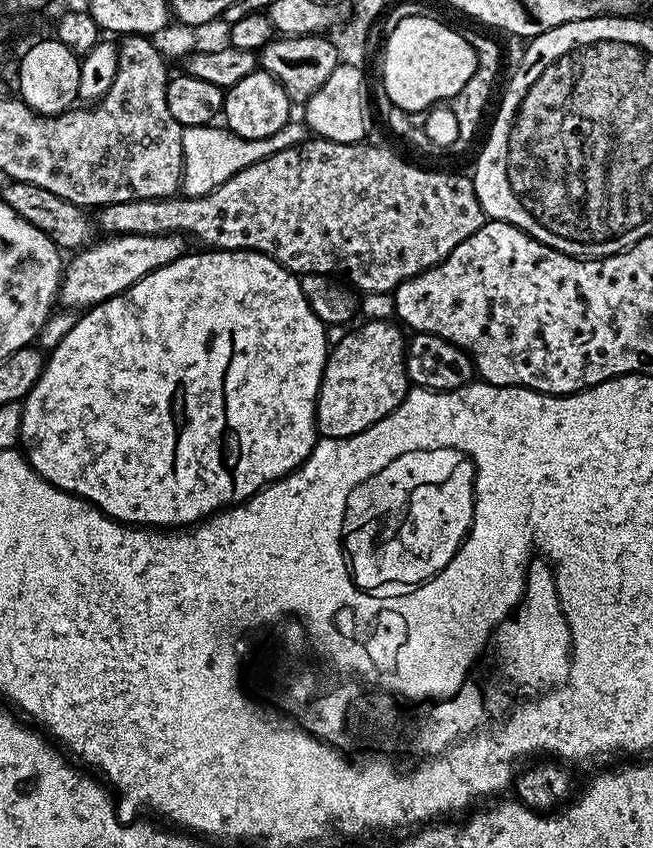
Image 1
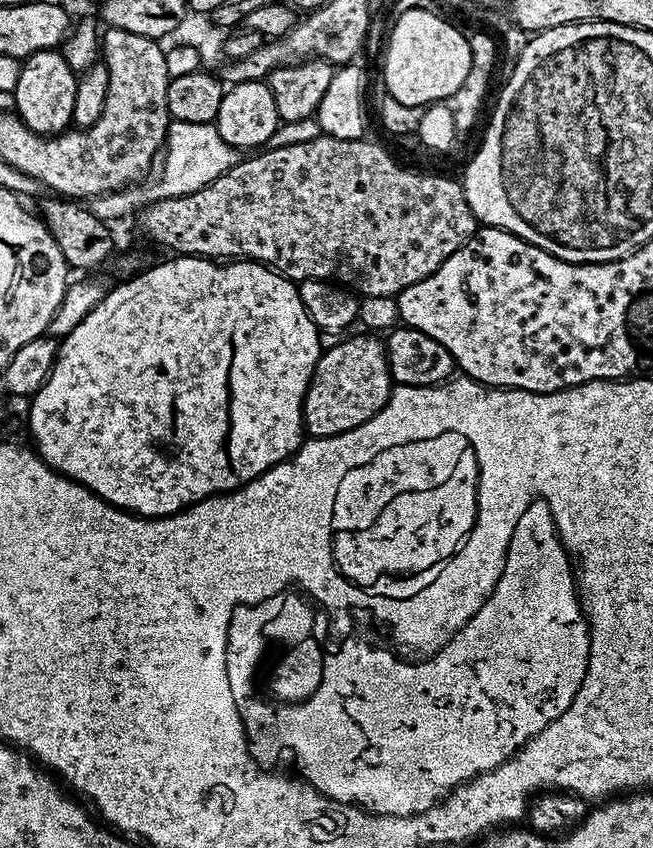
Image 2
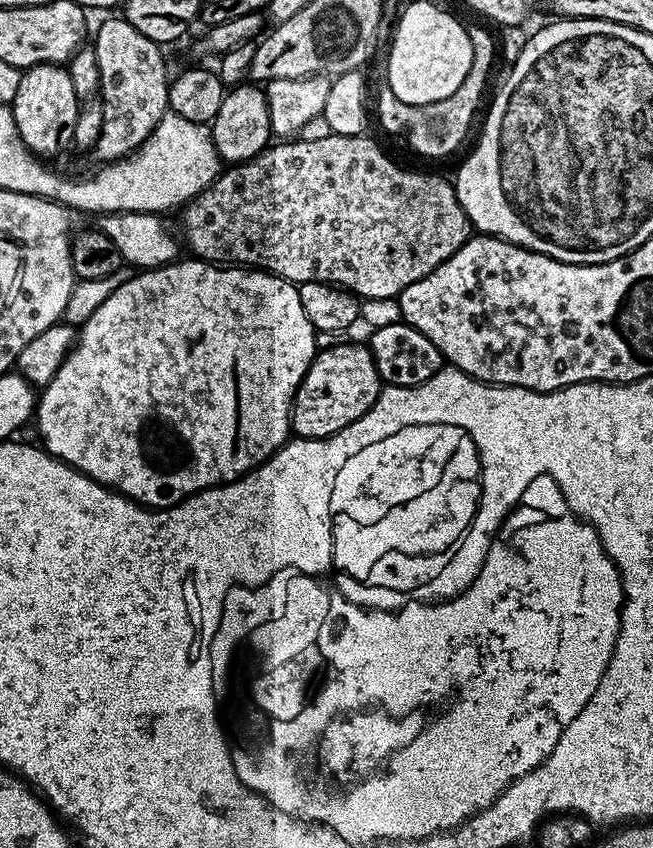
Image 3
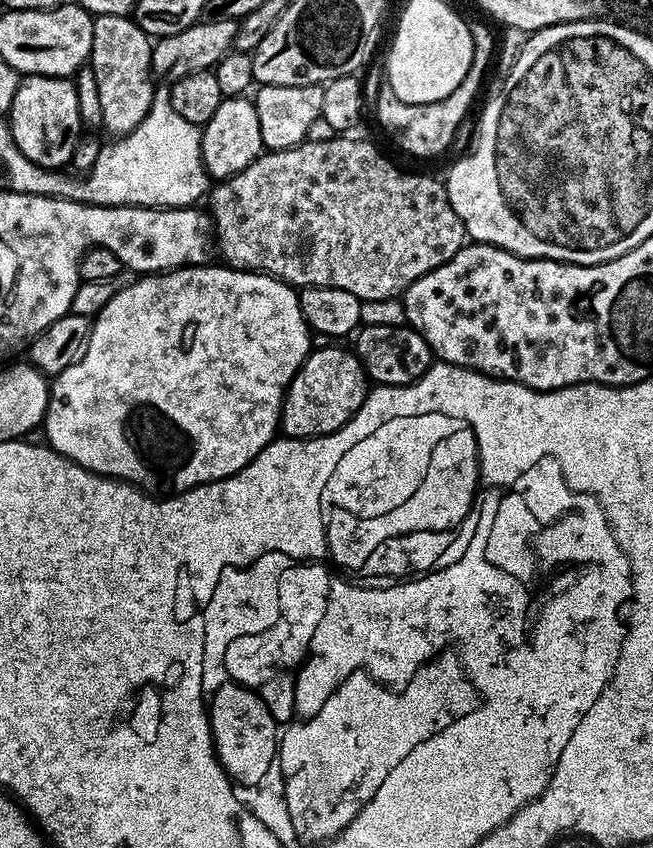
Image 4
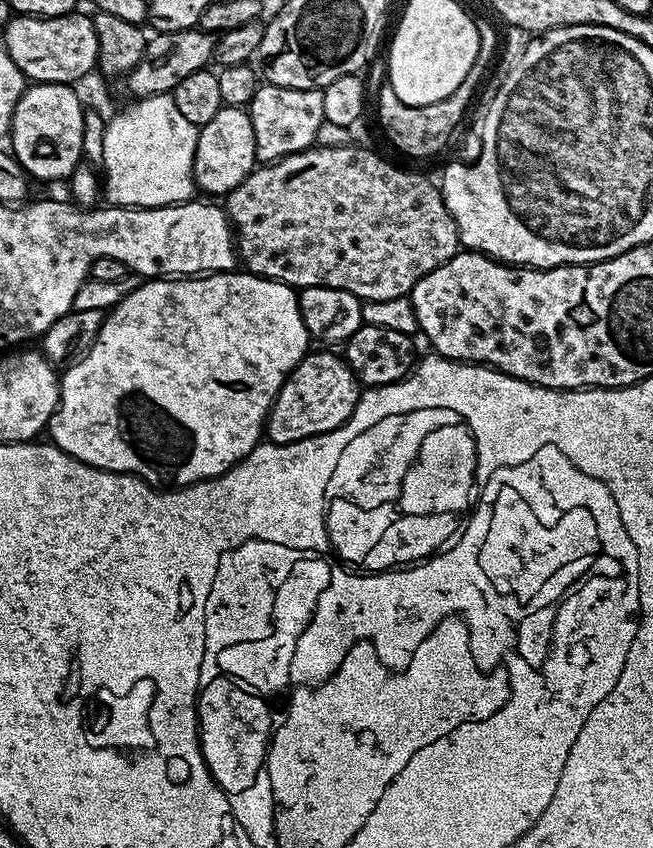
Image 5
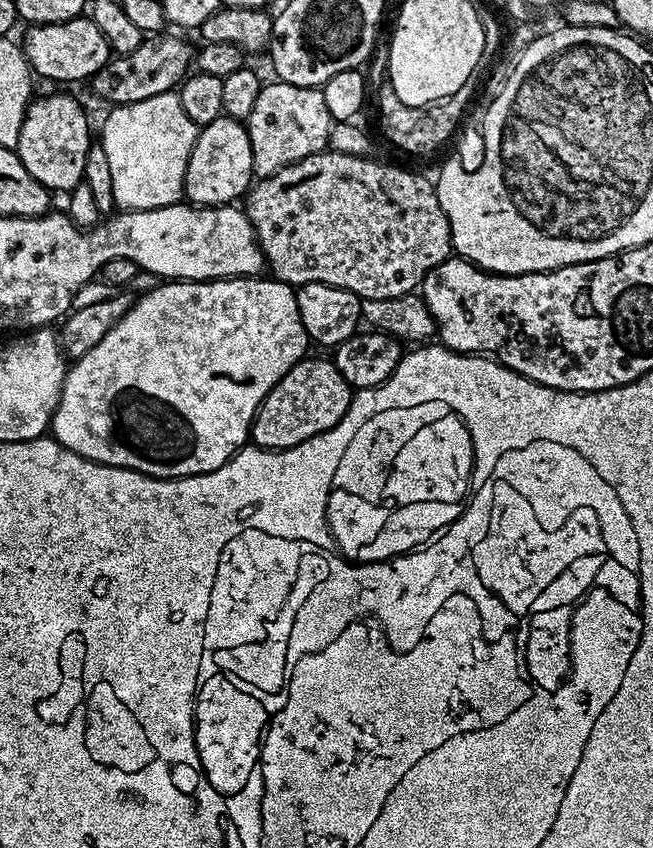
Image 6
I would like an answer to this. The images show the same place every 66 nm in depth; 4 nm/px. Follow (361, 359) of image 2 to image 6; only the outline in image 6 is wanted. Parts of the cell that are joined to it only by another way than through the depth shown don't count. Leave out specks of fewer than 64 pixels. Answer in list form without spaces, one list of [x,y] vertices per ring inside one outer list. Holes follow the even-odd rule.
[[[305,358],[294,365],[266,394],[252,420],[250,440],[257,448],[293,448],[323,432],[329,432],[346,414],[354,389],[338,374],[335,363]]]

